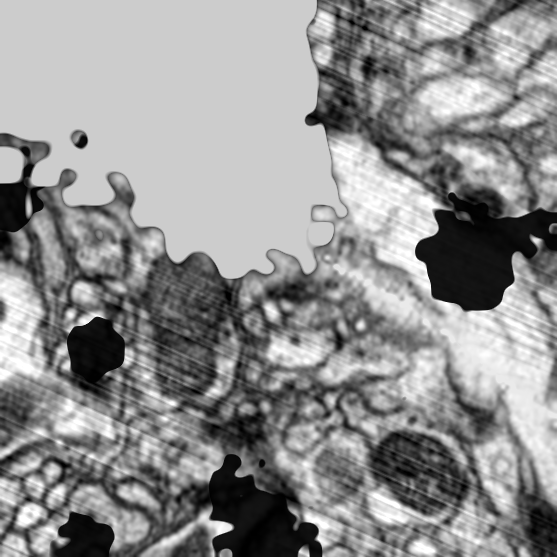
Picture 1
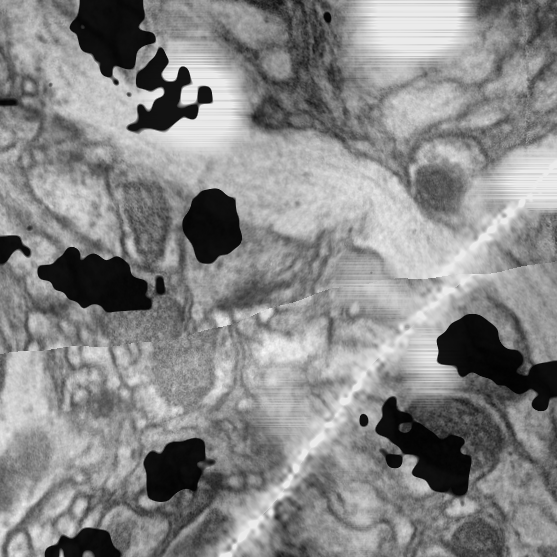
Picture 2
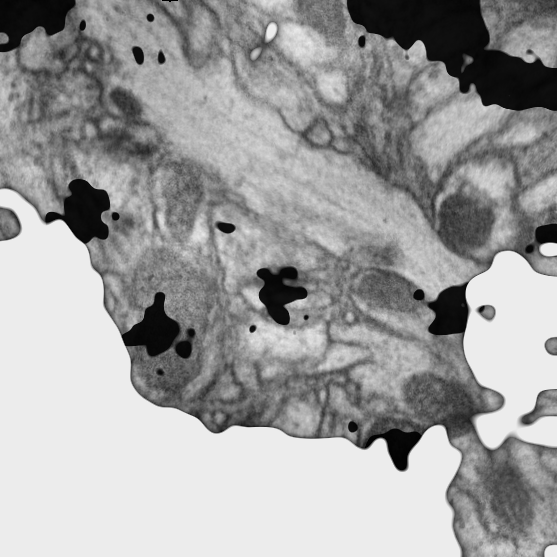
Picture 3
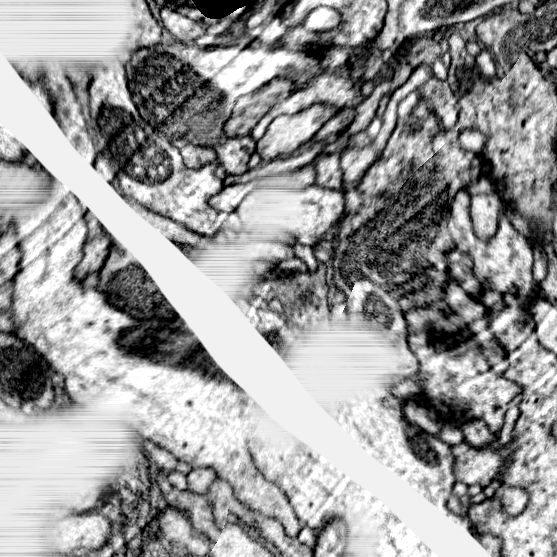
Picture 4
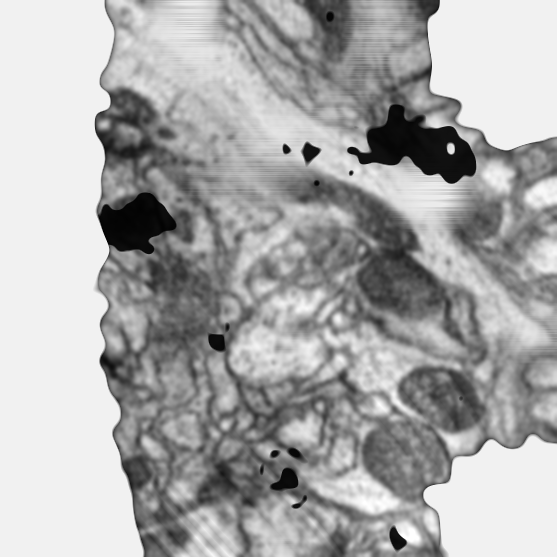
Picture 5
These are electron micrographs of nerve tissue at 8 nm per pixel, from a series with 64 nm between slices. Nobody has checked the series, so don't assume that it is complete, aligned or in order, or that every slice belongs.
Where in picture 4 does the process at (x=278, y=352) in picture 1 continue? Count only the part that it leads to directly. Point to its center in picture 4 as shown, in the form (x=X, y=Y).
(x=307, y=213)

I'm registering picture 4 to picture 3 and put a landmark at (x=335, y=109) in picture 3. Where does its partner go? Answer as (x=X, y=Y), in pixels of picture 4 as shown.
(x=175, y=504)

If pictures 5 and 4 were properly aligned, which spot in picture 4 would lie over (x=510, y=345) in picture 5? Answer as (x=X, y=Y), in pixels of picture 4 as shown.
(x=60, y=220)

